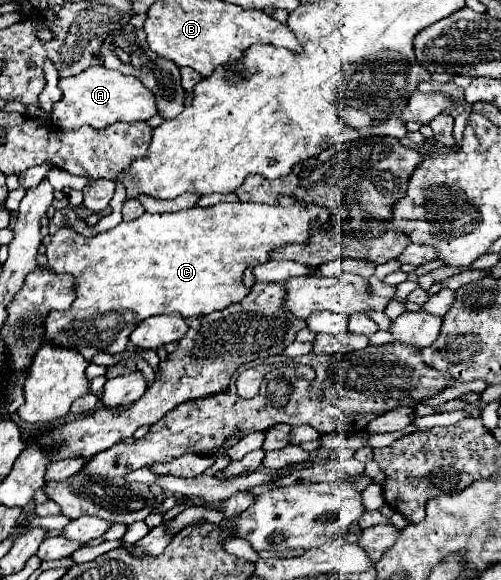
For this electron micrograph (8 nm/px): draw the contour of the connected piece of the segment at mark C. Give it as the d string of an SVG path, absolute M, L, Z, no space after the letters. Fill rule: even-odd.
M280 195L276 205L264 203L218 203L202 209L192 207L178 213L150 215L144 213L140 219L122 221L118 227L100 233L96 237L78 235L72 227L64 225L54 235L46 249L48 267L56 273L72 273L76 279L76 301L70 311L52 311L46 319L46 341L58 347L70 347L82 353L84 359L92 359L96 353L106 351L118 355L128 345L128 335L146 317L162 313L180 313L186 317L206 315L238 303L250 293L244 285L244 271L254 269L270 261L270 253L290 243L308 243L314 229L330 231L330 213L326 207L306 205L294 197Z

